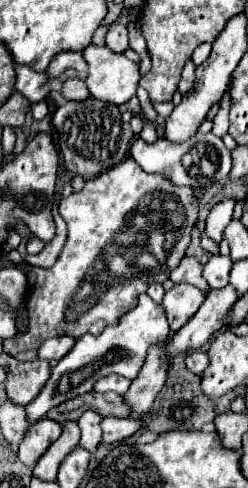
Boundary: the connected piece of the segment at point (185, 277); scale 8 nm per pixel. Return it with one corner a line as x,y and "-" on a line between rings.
183,257
181,263
169,275
175,283
191,283
203,291
209,291
207,281
203,279
203,265
195,257

